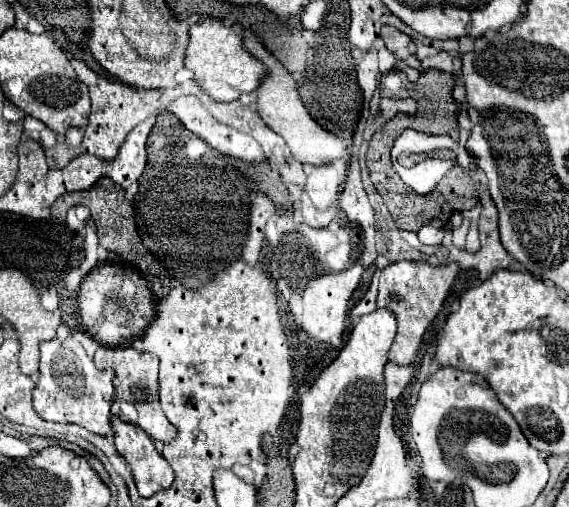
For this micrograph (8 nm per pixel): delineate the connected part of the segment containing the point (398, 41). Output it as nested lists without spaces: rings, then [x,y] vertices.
[[[382,26],[382,40],[384,40],[386,48],[400,60],[404,60],[416,52],[416,46],[410,40],[410,36],[402,34],[400,30],[396,30],[392,26]]]

